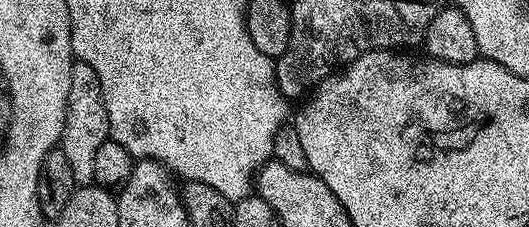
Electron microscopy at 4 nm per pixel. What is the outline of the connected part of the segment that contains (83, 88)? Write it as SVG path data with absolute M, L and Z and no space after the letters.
M74 62L72 65L72 82L68 88L68 109L60 146L64 157L68 157L68 165L72 165L72 177L75 184L90 185L94 183L96 173L96 153L100 145L110 138L108 113L104 109L104 97L100 93L100 77L92 70L92 65Z

